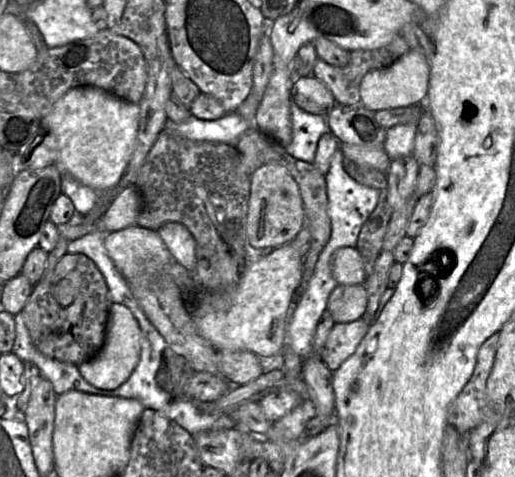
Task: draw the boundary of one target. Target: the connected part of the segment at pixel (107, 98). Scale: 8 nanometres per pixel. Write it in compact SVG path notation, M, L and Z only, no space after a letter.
M79 86L79 87L71 88L60 99L58 99L55 102L50 113L41 119L41 126L44 126L44 127L47 127L48 129L50 129L54 133L54 135L57 139L58 147L59 147L59 156L57 158L55 165L60 170L60 172L61 173L68 172L80 183L82 183L86 186L89 186L93 189L96 189L96 190L105 191L105 190L109 190L109 189L115 187L119 183L119 181L122 178L122 176L124 175L124 173L126 172L126 169L132 158L132 153L135 148L135 142L136 142L137 135L138 135L139 115L140 115L139 104L135 104L135 103L126 101L126 100L119 98L116 95L114 95L104 89L98 88L98 87Z

